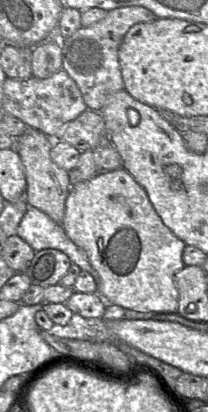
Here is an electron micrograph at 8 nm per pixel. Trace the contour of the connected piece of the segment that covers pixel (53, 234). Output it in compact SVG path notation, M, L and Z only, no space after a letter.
M28 207L17 229L17 235L35 252L57 249L65 253L73 264L90 273L98 285L98 274L86 254L66 235L62 225L35 207Z

